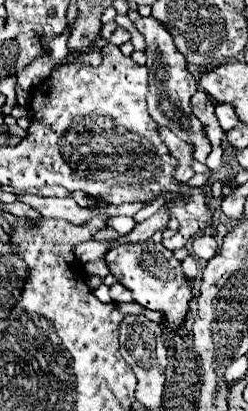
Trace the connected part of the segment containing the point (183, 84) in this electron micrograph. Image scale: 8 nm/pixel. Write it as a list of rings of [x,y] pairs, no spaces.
[[[153,17],[139,19],[135,25],[145,35],[145,43],[147,43],[147,47],[145,47],[145,55],[147,55],[145,67],[149,71],[149,91],[147,91],[149,115],[153,117],[153,121],[157,125],[169,127],[183,141],[191,141],[195,145],[193,157],[199,163],[205,163],[207,155],[211,153],[211,143],[203,135],[203,125],[191,113],[191,105],[189,105],[193,93],[199,89],[197,79],[191,75],[185,57],[175,49],[175,43],[173,43],[173,37],[169,35],[169,31],[157,19],[153,19]]]

